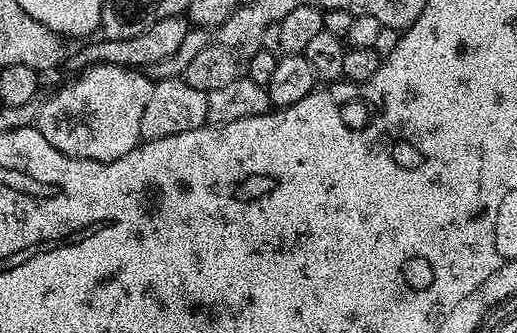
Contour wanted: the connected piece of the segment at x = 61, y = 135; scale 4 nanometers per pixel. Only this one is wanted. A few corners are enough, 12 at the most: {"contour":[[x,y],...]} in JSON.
{"contour":[[92,64],[41,103],[64,156],[109,162],[141,142],[148,73]]}

